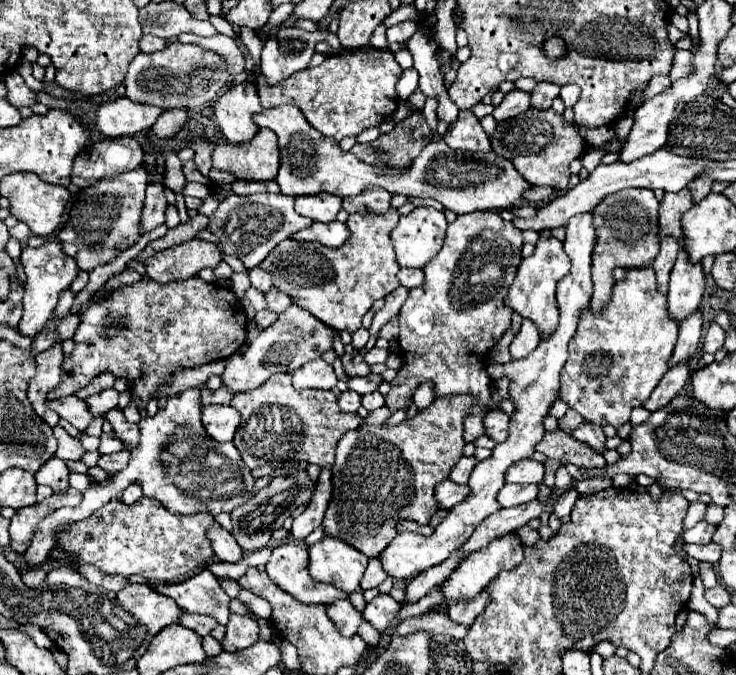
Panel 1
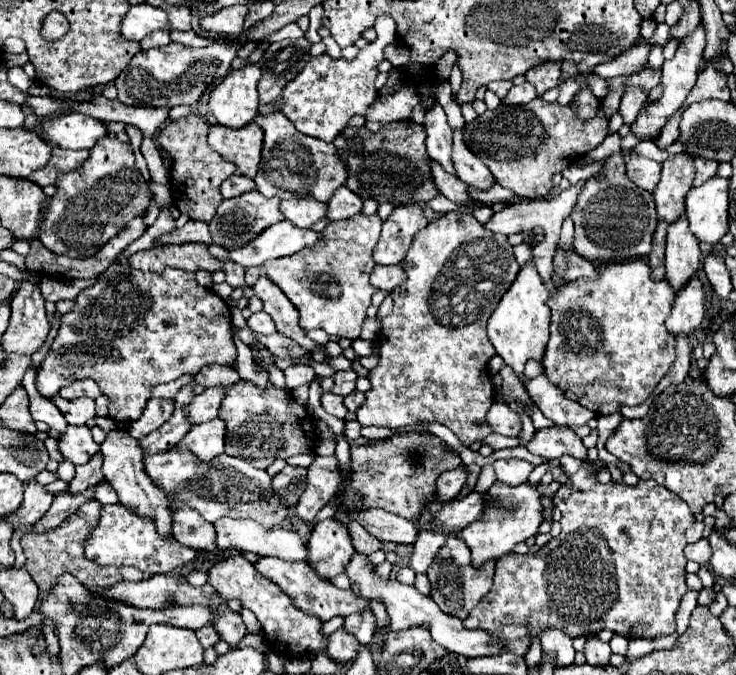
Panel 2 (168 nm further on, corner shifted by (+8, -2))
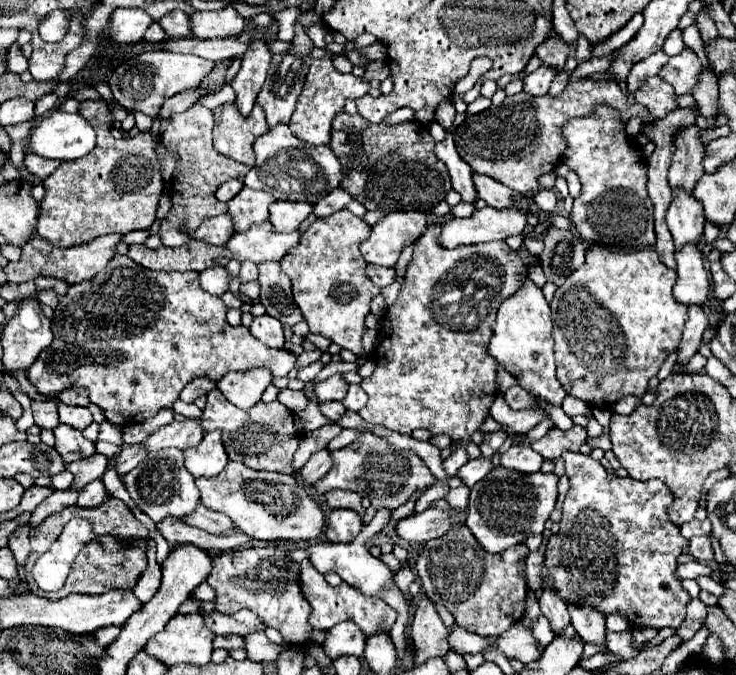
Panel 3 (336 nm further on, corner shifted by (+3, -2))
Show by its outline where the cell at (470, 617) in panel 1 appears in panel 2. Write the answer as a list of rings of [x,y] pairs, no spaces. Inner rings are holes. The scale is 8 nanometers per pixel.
[[[446,535],[446,541],[440,547],[434,563],[426,571],[430,585],[432,585],[430,597],[448,615],[454,615],[458,619],[466,619],[468,613],[478,605],[478,601],[490,591],[492,577],[494,577],[494,565],[496,565],[496,561],[488,561],[482,567],[472,567],[470,549],[466,547],[466,543],[462,543],[462,539],[456,535]]]

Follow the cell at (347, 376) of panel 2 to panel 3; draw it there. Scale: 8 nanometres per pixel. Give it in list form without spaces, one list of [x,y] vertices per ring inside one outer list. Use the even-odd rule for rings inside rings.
[[[333,375],[321,383],[315,385],[315,395],[319,397],[321,403],[325,401],[341,401],[347,395],[349,383],[343,379],[343,375]]]

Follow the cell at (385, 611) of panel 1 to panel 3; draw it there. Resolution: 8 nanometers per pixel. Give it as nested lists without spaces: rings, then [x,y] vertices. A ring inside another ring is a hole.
[[[339,623],[331,631],[327,631],[327,637],[323,641],[325,653],[335,659],[339,655],[357,655],[361,657],[365,651],[367,637],[355,623]]]

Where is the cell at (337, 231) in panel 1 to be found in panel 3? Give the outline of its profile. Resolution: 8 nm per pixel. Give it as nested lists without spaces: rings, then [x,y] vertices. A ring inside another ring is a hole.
[[[259,223],[253,225],[245,233],[233,233],[233,237],[227,243],[227,249],[233,253],[233,257],[243,263],[243,261],[253,261],[253,263],[265,263],[265,261],[281,261],[283,255],[295,243],[299,243],[301,233],[279,233],[271,231],[271,223]]]

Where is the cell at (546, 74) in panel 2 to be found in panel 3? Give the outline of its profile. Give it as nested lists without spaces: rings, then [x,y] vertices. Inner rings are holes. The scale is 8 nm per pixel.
[[[559,35],[549,37],[543,45],[537,47],[537,57],[541,59],[543,67],[551,67],[553,71],[563,71],[565,61],[569,55],[569,47],[563,43]]]

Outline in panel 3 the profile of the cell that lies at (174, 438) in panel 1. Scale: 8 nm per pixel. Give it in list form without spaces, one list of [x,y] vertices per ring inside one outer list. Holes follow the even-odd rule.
[[[229,461],[219,475],[211,479],[197,479],[195,483],[201,491],[201,503],[207,509],[227,515],[253,539],[311,541],[323,531],[325,517],[295,475],[255,471],[245,463]]]

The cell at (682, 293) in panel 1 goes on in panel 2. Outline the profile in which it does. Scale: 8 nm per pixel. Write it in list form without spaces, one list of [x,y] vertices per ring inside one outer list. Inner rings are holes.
[[[682,215],[668,225],[666,237],[666,281],[674,291],[682,289],[682,285],[686,285],[686,281],[696,273],[700,257],[698,239],[690,235],[686,215]]]

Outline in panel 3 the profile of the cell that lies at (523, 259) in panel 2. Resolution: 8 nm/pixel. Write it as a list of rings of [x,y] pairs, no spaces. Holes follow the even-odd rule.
[[[535,257],[535,259],[533,259],[533,263],[527,267],[527,271],[529,271],[527,275],[529,275],[529,279],[531,279],[531,281],[537,281],[539,285],[545,285],[545,281],[547,281],[547,279],[545,279],[545,275],[543,275],[543,269],[539,267],[539,259],[537,259],[537,257]]]

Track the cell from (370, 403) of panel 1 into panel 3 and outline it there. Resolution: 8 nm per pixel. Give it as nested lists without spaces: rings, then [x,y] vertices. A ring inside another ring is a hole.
[[[349,385],[349,393],[343,399],[343,405],[349,411],[361,411],[367,403],[367,393],[361,389],[361,385]]]

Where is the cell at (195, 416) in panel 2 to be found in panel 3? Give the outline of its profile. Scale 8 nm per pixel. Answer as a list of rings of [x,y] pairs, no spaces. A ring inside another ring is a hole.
[[[185,417],[181,423],[173,421],[167,427],[161,427],[153,435],[149,435],[143,445],[151,453],[165,447],[189,449],[189,447],[195,447],[203,439],[203,435],[205,431],[203,427],[199,427],[199,417]]]

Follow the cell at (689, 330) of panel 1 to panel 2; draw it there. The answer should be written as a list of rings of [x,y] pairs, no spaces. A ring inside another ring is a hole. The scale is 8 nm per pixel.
[[[692,277],[674,297],[666,327],[672,333],[692,333],[704,317],[704,291],[698,277]]]

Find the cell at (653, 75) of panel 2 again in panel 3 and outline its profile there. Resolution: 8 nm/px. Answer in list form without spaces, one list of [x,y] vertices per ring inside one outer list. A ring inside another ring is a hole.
[[[685,47],[679,55],[671,57],[667,65],[663,65],[663,71],[659,71],[659,77],[671,83],[677,95],[683,95],[683,93],[691,93],[693,85],[699,79],[699,71],[701,71],[699,57],[691,47]]]

